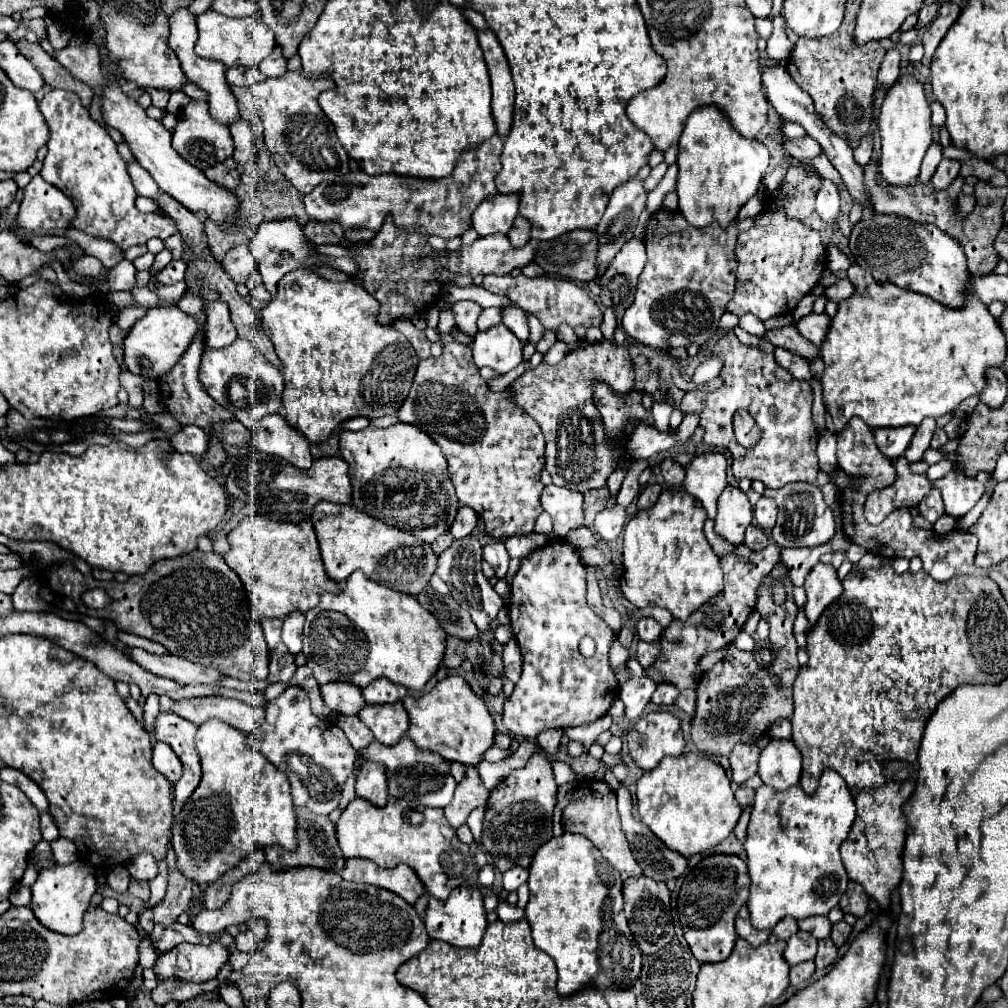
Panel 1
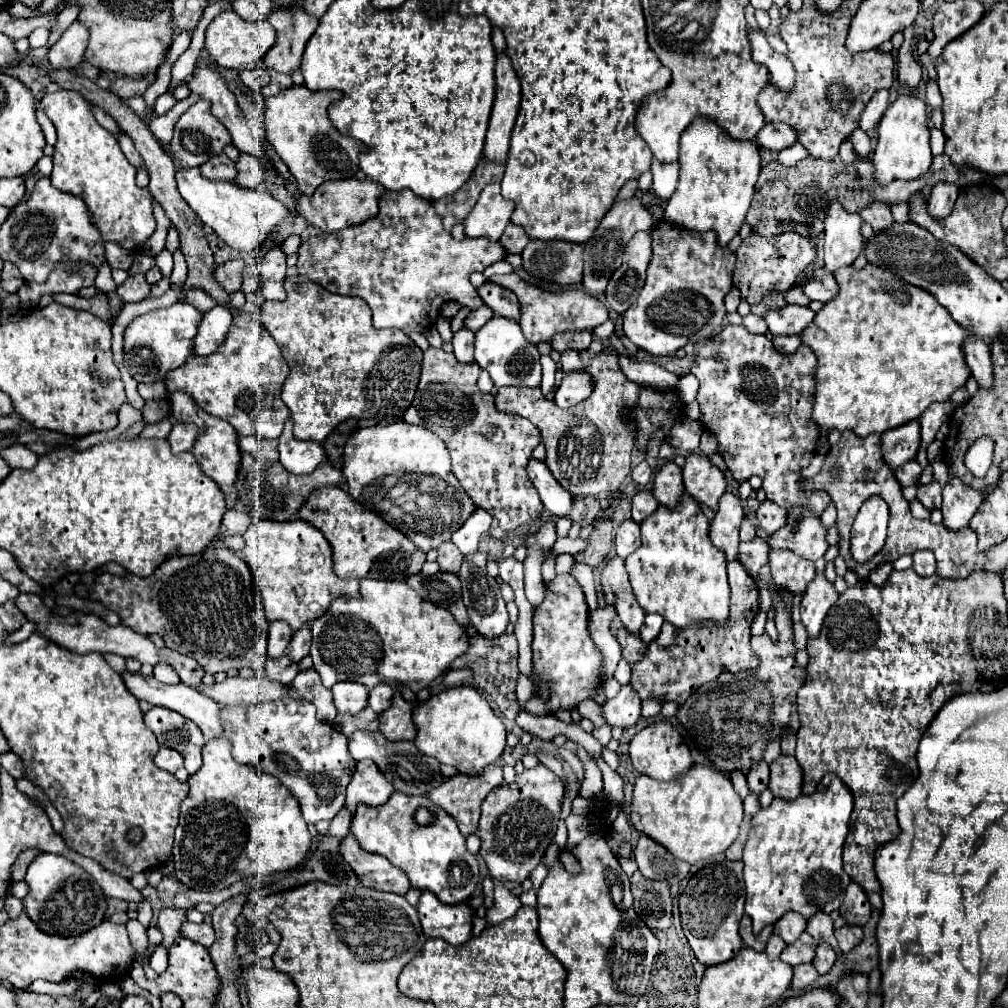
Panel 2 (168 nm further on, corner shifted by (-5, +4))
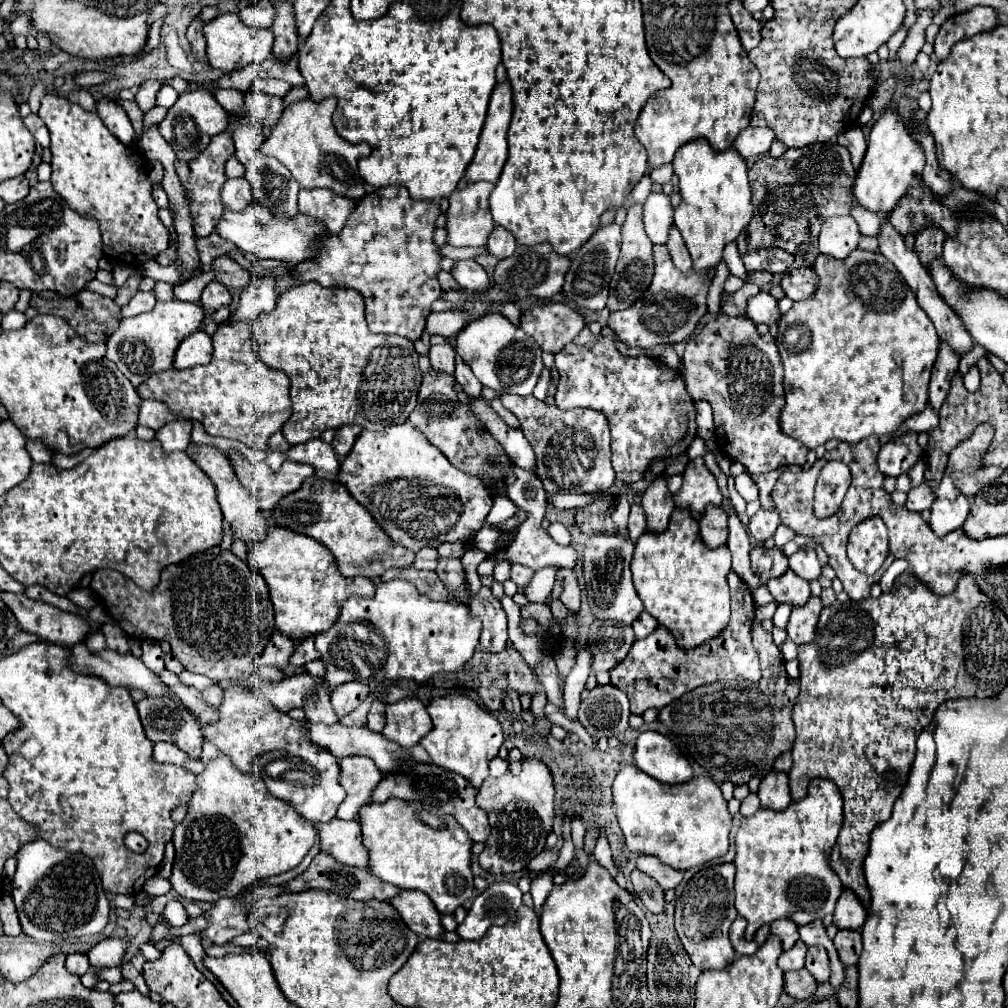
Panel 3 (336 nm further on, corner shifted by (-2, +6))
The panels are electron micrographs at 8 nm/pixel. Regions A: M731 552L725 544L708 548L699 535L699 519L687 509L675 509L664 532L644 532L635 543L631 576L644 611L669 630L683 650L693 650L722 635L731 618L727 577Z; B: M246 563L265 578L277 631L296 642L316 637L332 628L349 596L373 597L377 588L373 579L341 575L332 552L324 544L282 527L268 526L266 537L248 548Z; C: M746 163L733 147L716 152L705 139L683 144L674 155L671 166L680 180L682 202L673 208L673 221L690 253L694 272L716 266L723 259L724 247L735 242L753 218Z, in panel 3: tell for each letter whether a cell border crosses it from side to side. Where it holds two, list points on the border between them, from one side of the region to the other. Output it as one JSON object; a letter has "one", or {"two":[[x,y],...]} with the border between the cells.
{"A":"one","B":"one","C":"one"}

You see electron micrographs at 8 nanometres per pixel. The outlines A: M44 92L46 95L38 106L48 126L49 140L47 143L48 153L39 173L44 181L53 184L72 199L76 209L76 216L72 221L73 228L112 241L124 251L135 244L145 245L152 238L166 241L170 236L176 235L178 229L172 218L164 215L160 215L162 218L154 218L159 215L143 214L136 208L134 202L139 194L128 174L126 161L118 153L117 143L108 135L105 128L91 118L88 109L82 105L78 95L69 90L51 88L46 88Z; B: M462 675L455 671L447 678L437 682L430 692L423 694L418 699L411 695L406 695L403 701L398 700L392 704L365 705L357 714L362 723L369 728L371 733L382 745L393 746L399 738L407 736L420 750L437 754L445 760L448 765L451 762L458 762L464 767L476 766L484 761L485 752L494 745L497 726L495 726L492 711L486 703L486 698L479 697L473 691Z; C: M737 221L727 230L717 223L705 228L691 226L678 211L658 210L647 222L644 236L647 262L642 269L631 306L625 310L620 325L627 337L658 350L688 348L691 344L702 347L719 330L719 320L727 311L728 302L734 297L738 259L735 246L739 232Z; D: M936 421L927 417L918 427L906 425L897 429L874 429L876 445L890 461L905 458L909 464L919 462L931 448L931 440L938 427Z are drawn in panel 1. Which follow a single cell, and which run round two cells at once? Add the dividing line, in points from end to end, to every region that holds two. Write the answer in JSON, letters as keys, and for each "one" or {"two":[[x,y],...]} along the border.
{"A":"one","B":{"two":[[403,701],[402,705],[408,717],[407,735]]},"C":"one","D":{"two":[[916,427],[904,450],[903,457]]}}

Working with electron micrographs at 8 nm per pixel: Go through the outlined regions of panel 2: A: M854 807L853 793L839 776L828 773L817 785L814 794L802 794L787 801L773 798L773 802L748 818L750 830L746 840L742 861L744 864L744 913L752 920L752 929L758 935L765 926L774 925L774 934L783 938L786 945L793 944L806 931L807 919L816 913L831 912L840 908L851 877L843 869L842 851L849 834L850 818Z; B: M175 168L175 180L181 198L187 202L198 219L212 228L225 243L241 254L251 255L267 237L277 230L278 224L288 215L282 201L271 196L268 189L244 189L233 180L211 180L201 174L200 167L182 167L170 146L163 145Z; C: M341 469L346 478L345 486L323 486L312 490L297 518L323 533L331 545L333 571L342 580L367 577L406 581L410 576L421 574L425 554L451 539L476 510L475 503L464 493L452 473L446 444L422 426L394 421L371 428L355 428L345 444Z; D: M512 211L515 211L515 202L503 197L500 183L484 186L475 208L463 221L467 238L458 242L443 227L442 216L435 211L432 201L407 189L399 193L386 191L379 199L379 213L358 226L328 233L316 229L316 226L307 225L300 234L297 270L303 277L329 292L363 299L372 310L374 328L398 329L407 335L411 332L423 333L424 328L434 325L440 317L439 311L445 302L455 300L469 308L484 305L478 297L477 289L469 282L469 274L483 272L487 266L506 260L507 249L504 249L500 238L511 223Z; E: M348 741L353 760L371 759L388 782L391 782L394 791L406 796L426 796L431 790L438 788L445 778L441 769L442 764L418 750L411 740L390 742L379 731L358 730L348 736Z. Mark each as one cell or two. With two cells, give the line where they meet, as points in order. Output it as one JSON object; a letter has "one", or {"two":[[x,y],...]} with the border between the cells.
{"A":{"two":[[806,919],[798,912],[785,912],[773,924]]},"B":"one","C":{"two":[[345,486],[344,488],[357,501],[402,531],[425,553]]},"D":{"two":[[467,237],[486,236],[491,240],[499,240]]},"E":"one"}

